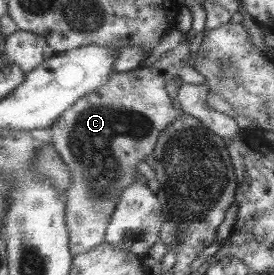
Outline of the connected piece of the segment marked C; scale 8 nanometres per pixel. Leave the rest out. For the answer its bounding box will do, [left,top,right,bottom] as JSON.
[51,35,205,259]

